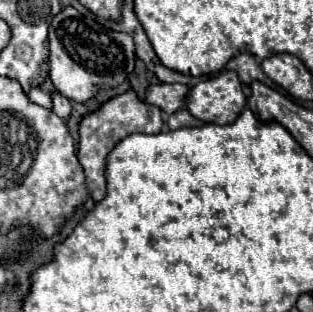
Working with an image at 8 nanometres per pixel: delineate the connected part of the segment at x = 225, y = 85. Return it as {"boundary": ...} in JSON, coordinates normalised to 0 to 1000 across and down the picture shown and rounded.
{"boundary":[[[712,231],[693,250],[636,263],[623,282],[610,282],[610,295],[597,308],[597,346],[623,378],[636,378],[649,391],[700,397],[700,404],[744,397],[783,340],[789,340],[789,308],[776,295],[776,269],[770,269],[757,231]]]}

